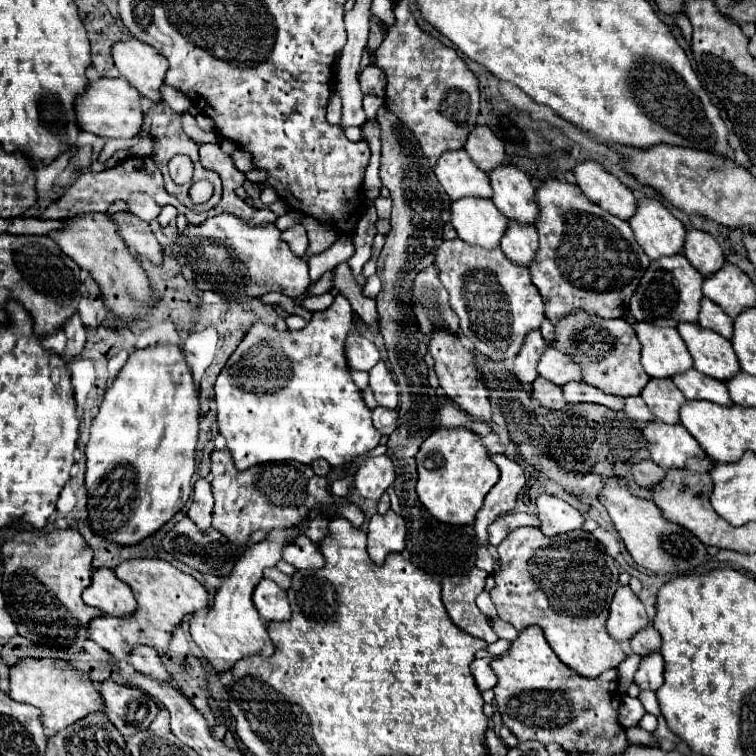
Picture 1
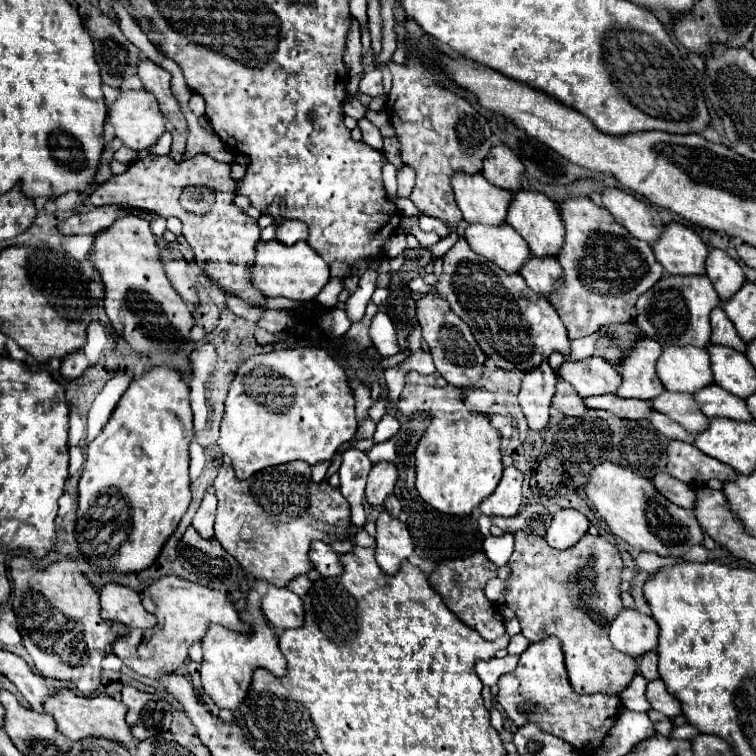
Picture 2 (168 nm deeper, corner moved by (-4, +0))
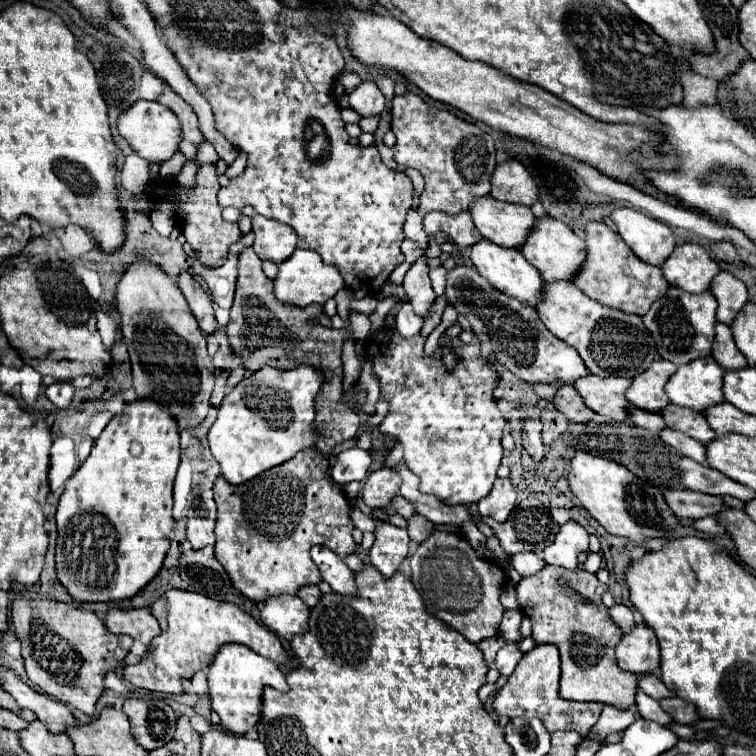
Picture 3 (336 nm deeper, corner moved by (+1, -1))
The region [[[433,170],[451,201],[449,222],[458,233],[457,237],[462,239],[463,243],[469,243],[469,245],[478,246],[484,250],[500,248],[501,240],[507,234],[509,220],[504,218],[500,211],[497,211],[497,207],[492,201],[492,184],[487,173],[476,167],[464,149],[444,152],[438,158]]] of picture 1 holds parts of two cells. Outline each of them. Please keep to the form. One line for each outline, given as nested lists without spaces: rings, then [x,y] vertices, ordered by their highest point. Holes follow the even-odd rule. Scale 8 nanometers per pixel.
[[[464,149],[444,152],[433,170],[449,201],[456,202],[464,198],[492,200],[490,178],[476,167]]]
[[[464,198],[451,202],[449,222],[463,243],[496,250],[507,234],[509,220],[497,211],[491,199]]]

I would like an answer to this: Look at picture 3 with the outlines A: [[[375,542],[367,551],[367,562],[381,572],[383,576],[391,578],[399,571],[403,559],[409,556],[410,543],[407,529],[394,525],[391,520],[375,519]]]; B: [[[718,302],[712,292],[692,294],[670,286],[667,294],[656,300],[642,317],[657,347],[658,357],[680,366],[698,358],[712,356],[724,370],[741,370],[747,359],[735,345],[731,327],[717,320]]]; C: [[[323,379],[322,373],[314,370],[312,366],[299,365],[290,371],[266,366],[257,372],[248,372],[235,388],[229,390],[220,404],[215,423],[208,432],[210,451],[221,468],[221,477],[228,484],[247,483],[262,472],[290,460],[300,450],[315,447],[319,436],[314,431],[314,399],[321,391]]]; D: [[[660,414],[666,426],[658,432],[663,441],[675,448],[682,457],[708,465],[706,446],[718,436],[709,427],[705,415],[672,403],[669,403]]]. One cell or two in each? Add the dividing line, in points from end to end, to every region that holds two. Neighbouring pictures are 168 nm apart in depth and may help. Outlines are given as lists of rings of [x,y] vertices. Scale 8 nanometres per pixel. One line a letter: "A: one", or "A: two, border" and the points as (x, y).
A: one
B: two, border (718, 322), (715, 325), (711, 347), (712, 355)
C: one
D: two, border (666, 428), (670, 427), (682, 431), (705, 446)

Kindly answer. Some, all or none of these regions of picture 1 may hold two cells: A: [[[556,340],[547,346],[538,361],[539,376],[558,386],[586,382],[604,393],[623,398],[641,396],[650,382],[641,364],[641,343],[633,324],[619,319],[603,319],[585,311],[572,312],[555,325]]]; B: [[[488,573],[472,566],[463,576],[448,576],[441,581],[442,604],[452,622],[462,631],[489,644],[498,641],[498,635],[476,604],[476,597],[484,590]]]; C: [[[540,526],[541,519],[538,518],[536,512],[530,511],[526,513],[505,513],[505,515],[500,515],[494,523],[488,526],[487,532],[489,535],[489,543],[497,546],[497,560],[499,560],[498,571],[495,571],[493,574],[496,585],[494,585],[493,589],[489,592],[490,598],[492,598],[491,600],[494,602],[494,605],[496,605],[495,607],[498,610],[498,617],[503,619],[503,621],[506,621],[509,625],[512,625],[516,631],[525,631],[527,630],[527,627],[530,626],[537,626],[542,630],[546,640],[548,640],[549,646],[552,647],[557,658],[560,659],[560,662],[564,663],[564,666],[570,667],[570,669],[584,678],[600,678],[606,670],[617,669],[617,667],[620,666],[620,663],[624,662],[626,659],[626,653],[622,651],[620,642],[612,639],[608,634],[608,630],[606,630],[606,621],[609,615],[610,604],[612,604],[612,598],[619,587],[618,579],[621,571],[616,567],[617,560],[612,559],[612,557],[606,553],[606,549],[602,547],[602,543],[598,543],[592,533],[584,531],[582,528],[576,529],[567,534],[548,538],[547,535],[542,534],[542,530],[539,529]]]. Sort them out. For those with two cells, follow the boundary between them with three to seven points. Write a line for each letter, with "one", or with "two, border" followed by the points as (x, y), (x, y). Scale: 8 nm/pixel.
A: two, border (550, 346), (566, 352), (579, 365), (582, 369), (583, 380)
B: one
C: two, border (538, 528), (526, 525), (514, 528), (497, 546)

